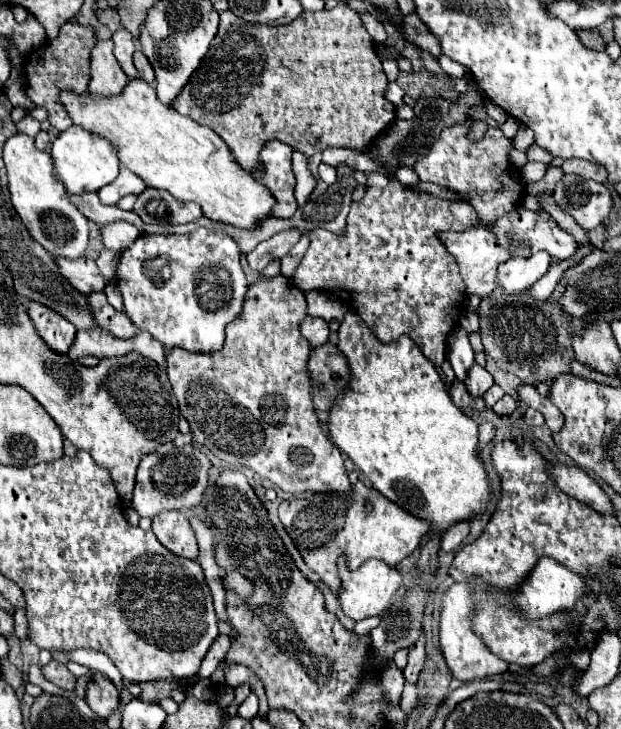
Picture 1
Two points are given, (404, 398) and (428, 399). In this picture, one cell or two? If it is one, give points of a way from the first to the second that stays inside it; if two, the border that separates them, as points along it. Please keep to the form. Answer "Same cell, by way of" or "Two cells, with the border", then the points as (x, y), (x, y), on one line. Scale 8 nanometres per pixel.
Same cell, by way of (412, 401)

